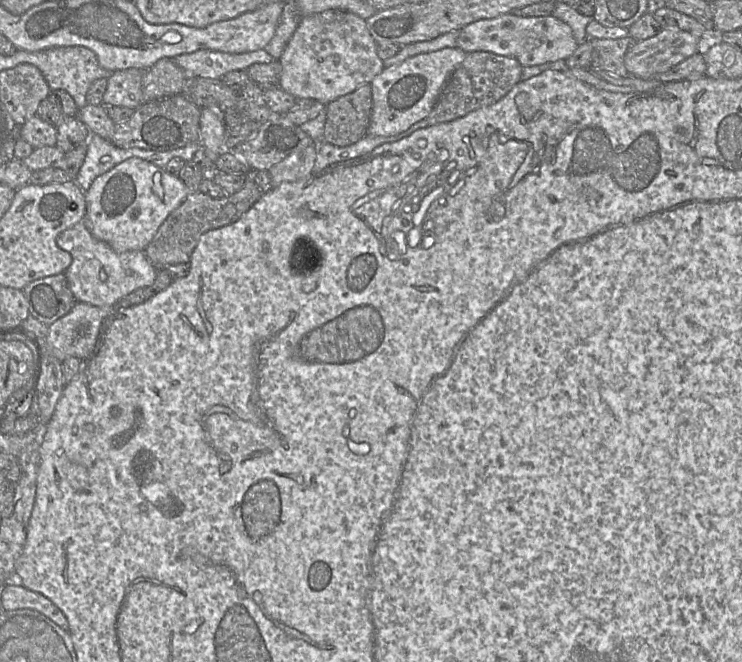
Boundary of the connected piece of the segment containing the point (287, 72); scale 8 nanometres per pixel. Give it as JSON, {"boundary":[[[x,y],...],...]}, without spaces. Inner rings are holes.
{"boundary":[[[327,10],[302,17],[297,29],[283,51],[279,87],[296,99],[314,99],[324,105],[352,93],[364,84],[371,83],[383,70],[383,61],[377,54],[378,44],[370,34],[366,20],[341,10]]]}

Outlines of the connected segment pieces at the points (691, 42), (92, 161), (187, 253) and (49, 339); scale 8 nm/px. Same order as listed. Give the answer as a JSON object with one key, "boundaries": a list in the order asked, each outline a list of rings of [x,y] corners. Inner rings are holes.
{"boundaries":[[[[665,28],[651,38],[636,41],[627,51],[624,65],[634,77],[650,79],[707,49],[707,43],[701,44],[701,39],[690,32]]],[[[90,133],[86,143],[85,160],[75,177],[75,182],[86,192],[95,178],[129,158],[137,157],[164,168],[175,157],[179,157],[185,162],[191,161],[199,147],[200,143],[194,142],[168,151],[153,151],[136,147],[122,149],[113,145],[109,140]]],[[[251,169],[246,174],[243,187],[231,195],[212,198],[201,192],[191,192],[168,215],[143,252],[156,270],[166,269],[170,265],[189,263],[191,254],[202,234],[236,222],[272,188],[272,181],[268,170]]],[[[76,302],[63,317],[48,326],[45,343],[59,361],[68,357],[81,360],[89,358],[94,351],[102,322],[115,312],[114,306],[93,306]]]]}

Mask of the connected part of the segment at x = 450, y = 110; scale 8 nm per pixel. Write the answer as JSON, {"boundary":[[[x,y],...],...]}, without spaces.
{"boundary":[[[483,51],[467,53],[464,61],[446,82],[432,111],[425,118],[427,127],[461,118],[472,111],[496,103],[521,81],[522,68],[514,58]]]}

